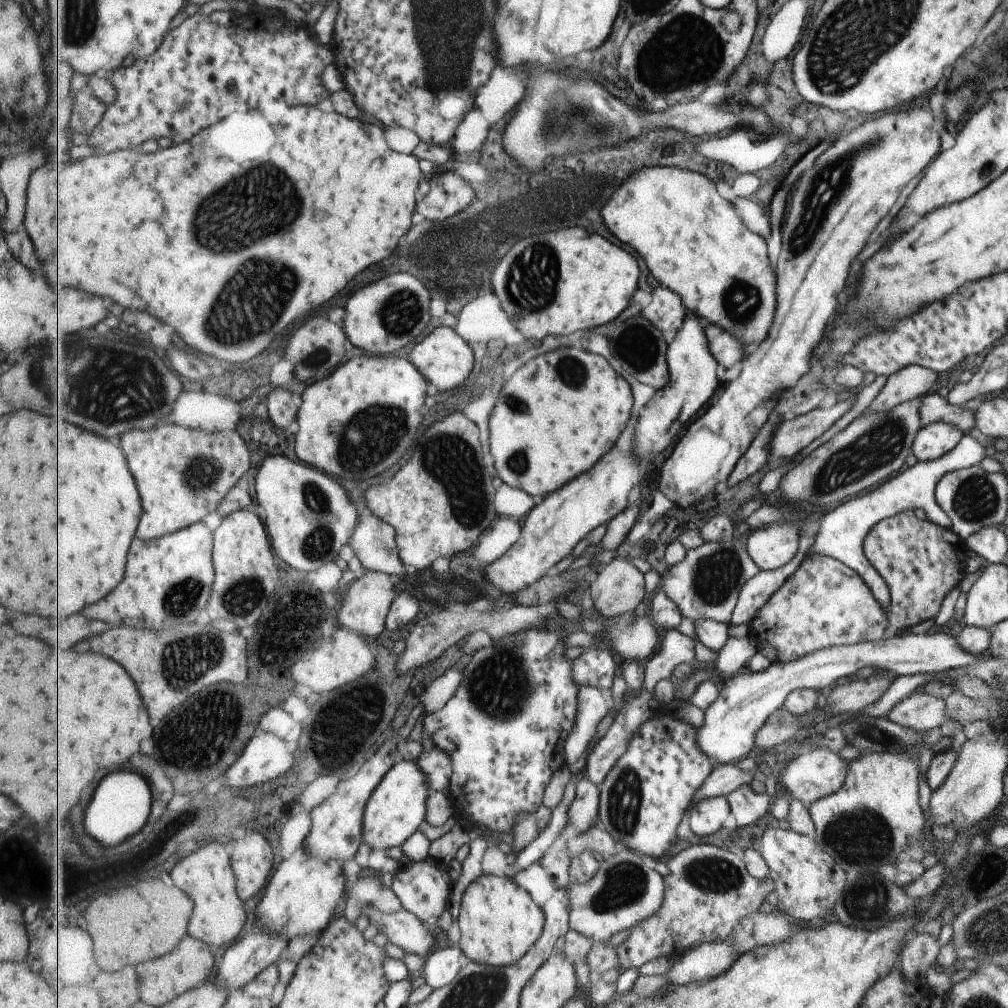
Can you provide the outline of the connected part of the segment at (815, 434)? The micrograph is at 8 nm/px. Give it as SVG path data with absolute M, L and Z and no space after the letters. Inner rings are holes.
M847 396L829 409L815 409L793 420L783 420L775 428L770 442L771 459L789 458L815 442L842 414L849 410L856 396Z

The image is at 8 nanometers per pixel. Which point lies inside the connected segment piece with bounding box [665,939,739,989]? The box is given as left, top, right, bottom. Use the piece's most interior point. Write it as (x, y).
(703, 963)

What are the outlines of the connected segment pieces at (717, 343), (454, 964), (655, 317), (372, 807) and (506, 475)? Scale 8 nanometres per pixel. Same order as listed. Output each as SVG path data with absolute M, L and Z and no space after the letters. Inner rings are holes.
M709 326L707 342L709 342L711 352L719 360L719 364L723 364L725 368L731 368L739 360L743 360L743 344L737 338L733 338L729 332L725 332L717 326Z
M459 944L448 948L437 949L433 954L425 958L425 965L419 974L419 978L430 984L434 990L442 989L445 985L453 983L462 969L461 960L459 960L461 952L462 949L459 947Z
M661 286L653 294L654 301L641 314L659 330L673 330L676 333L680 331L688 316L688 308L682 296L677 291Z
M398 760L366 802L362 842L372 850L384 851L393 846L401 847L421 830L423 822L426 823L430 786L426 775L414 761Z
M581 344L581 348L563 348L563 350L555 350L555 352L547 352L531 362L527 362L521 370L515 372L515 376L505 384L503 392L501 392L501 398L499 398L499 404L497 404L497 410L491 418L491 454L495 454L495 468L499 470L499 478L502 482L513 487L522 490L527 490L529 494L533 496L548 497L551 493L569 484L571 480L575 480L579 474L583 472L589 472L613 446L615 442L619 440L621 432L627 428L629 420L631 420L631 408L633 408L633 390L631 390L631 384L621 378L613 366L603 358L603 356L589 352L587 348Z

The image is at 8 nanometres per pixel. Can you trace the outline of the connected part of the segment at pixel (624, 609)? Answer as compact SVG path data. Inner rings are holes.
M616 558L590 580L591 606L605 617L613 618L638 610L645 598L645 573L635 568L627 558Z

